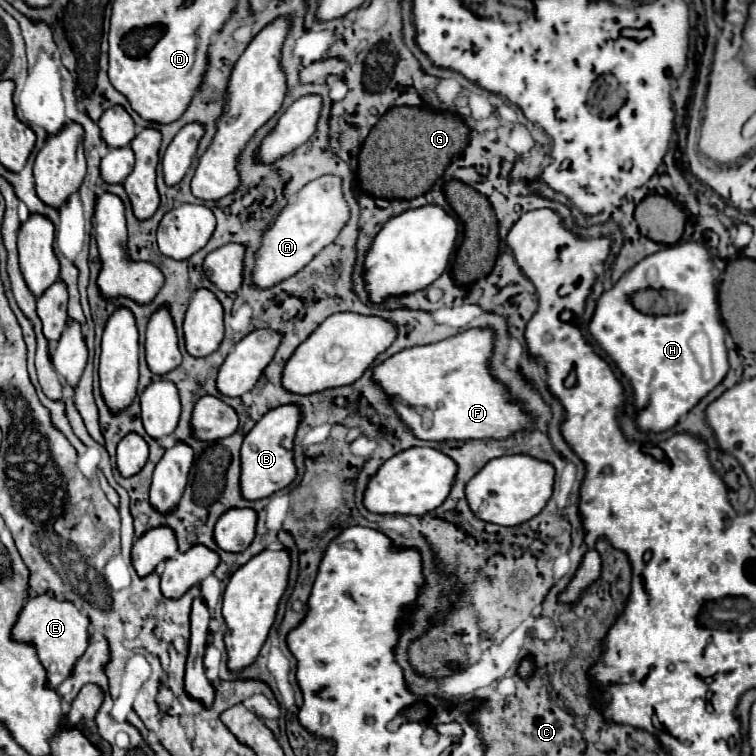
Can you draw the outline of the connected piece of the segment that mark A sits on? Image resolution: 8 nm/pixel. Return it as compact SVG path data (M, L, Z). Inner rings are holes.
M319 177L307 183L297 195L295 201L289 201L273 225L265 231L263 243L255 253L255 269L251 283L257 289L269 289L295 273L299 273L323 247L327 247L349 221L349 207L341 193L339 177Z

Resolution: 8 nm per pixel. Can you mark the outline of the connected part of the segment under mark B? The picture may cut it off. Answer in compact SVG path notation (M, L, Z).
M283 405L263 415L255 427L245 435L241 445L241 497L247 501L269 497L285 489L295 479L293 463L293 439L299 427L299 409L295 405Z

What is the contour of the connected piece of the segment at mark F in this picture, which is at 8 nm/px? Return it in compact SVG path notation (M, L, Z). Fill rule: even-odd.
M469 329L433 345L391 355L373 367L371 381L397 405L393 411L417 439L507 439L521 429L531 429L531 417L521 411L519 403L509 401L505 385L491 377L487 367L491 351L491 329Z

